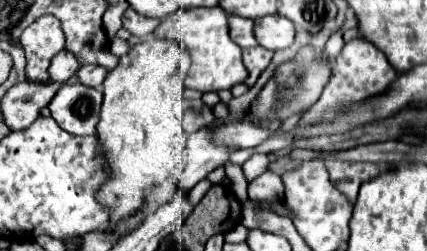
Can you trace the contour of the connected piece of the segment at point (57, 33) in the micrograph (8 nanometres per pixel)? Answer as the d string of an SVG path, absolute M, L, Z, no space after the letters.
M40 17L20 37L26 53L26 79L32 83L48 83L48 67L56 53L64 49L64 33L56 17Z

